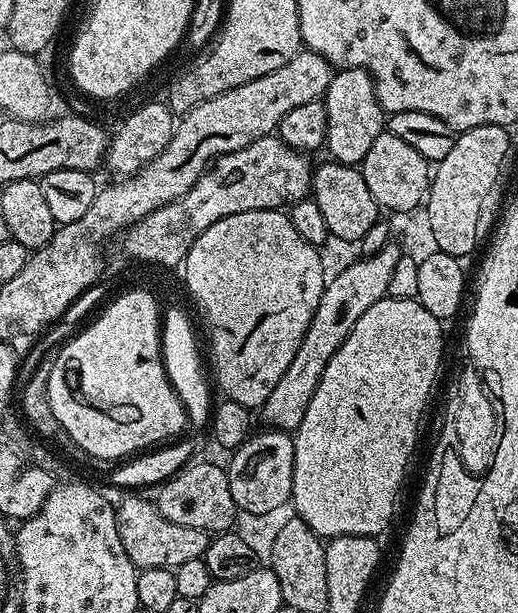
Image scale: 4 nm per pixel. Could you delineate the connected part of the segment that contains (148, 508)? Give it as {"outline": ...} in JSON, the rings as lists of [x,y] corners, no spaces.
{"outline":[[[150,498],[127,499],[123,504],[118,504],[115,520],[121,545],[137,569],[174,569],[185,565],[185,561],[201,559],[212,540],[212,536],[201,529],[189,529],[189,525],[173,525],[173,521],[165,521]]]}

